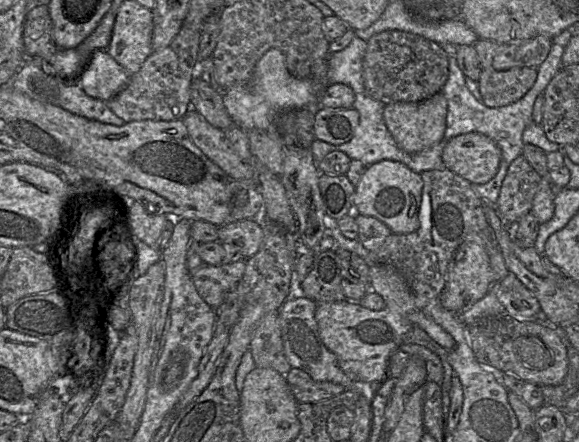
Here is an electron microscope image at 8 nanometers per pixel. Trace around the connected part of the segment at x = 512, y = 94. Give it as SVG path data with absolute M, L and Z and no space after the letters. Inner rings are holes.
M514 67L503 71L483 68L479 79L482 102L491 108L512 104L532 88L537 75L535 67Z

